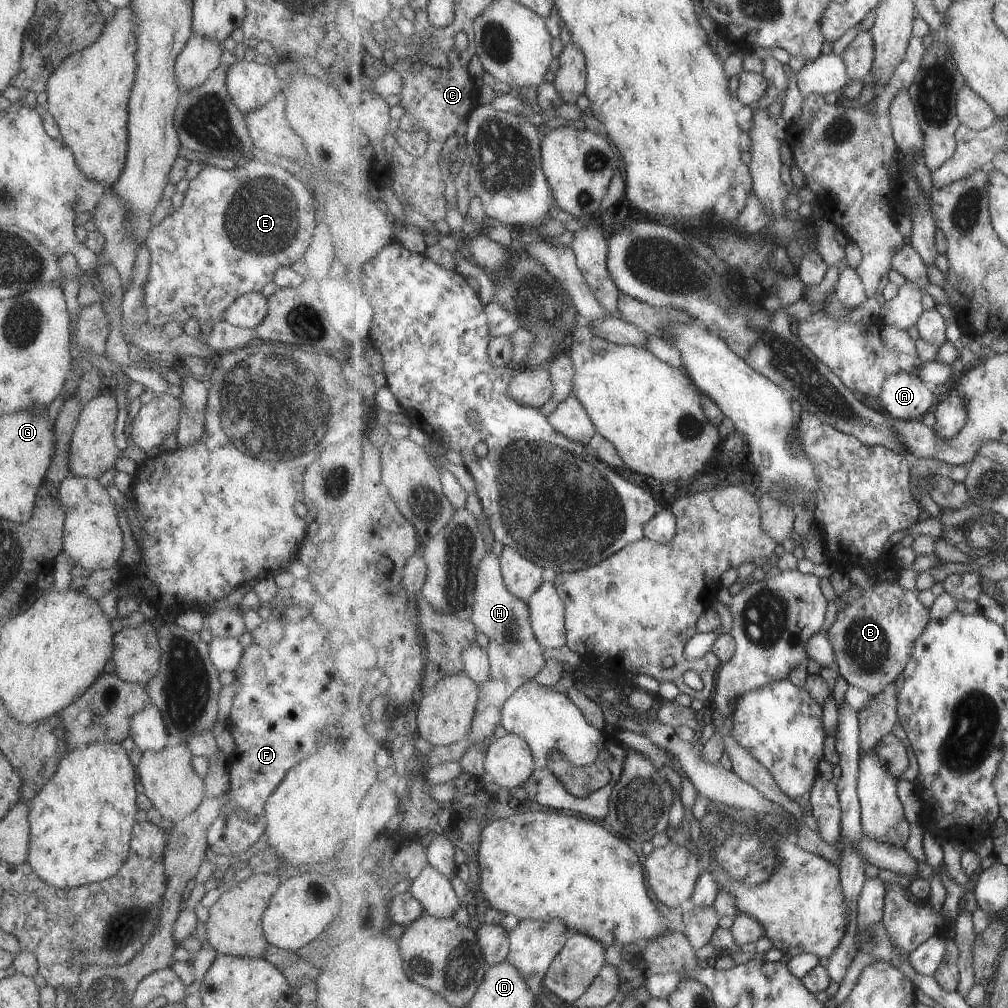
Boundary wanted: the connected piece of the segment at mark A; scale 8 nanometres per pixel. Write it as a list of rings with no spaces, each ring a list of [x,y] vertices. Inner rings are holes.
[[[897,372],[883,384],[881,400],[886,414],[897,420],[921,420],[935,409],[937,388],[909,372]]]

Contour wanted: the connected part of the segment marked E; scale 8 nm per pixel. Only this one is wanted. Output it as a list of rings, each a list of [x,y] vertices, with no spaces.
[[[248,161],[245,164],[231,168],[231,170],[222,170],[214,167],[213,164],[205,165],[193,180],[189,180],[188,190],[184,193],[183,204],[179,206],[179,209],[165,216],[145,236],[144,243],[149,251],[149,274],[145,278],[142,290],[144,322],[150,327],[161,329],[166,322],[177,322],[182,327],[186,320],[193,318],[197,321],[199,327],[208,323],[212,328],[216,322],[223,321],[223,311],[235,298],[246,292],[259,292],[262,286],[273,280],[277,268],[290,267],[294,262],[302,261],[307,246],[311,244],[318,215],[318,206],[314,198],[311,198],[307,187],[297,180],[291,172],[284,170],[278,161]]]

